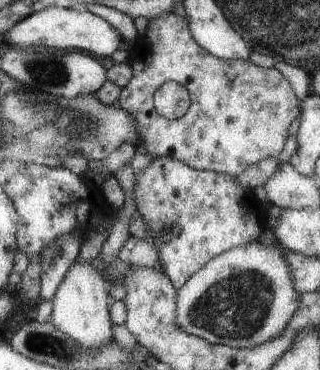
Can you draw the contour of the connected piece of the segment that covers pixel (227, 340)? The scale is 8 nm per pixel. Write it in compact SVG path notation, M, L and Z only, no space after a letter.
M275 237L268 244L254 241L214 257L176 291L174 324L185 333L204 339L207 343L232 348L252 348L277 337L299 307L300 295L293 287L289 264L283 259L283 253L284 249Z

